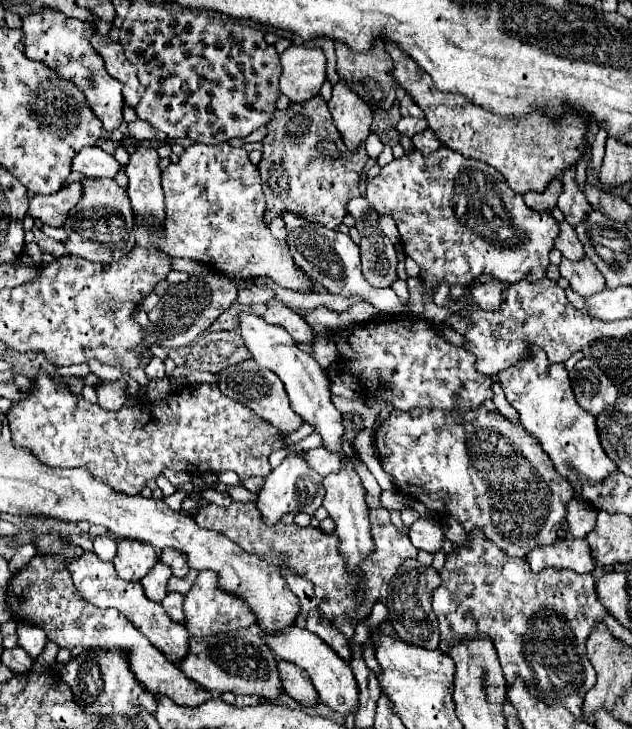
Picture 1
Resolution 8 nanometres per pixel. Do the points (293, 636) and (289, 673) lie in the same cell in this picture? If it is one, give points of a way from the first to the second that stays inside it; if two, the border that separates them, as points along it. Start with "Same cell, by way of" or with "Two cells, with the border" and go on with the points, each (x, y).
Two cells, with the border (278, 659), (294, 663), (294, 665), (298, 665), (298, 667), (301, 667), (308, 673), (318, 692), (321, 704)

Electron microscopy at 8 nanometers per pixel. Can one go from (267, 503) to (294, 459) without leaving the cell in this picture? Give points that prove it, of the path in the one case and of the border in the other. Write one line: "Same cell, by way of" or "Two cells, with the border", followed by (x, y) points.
Same cell, by way of (284, 483)

